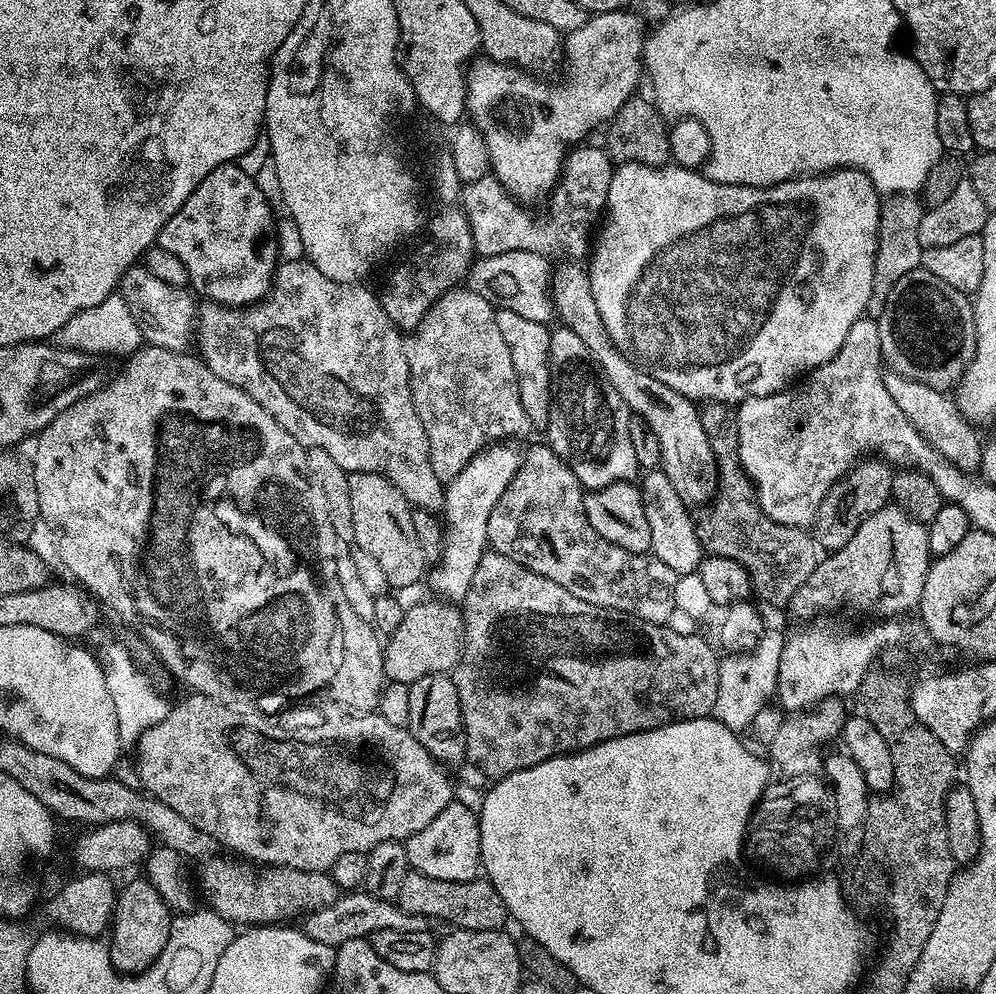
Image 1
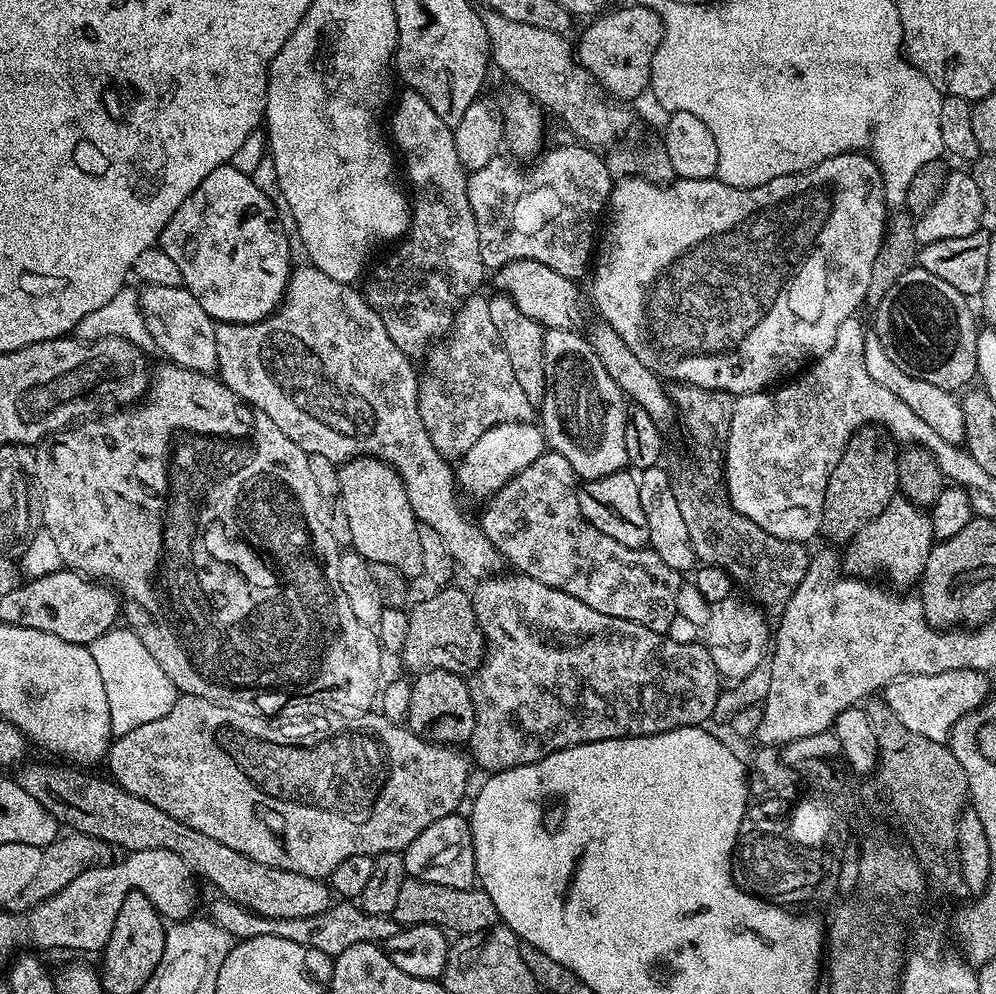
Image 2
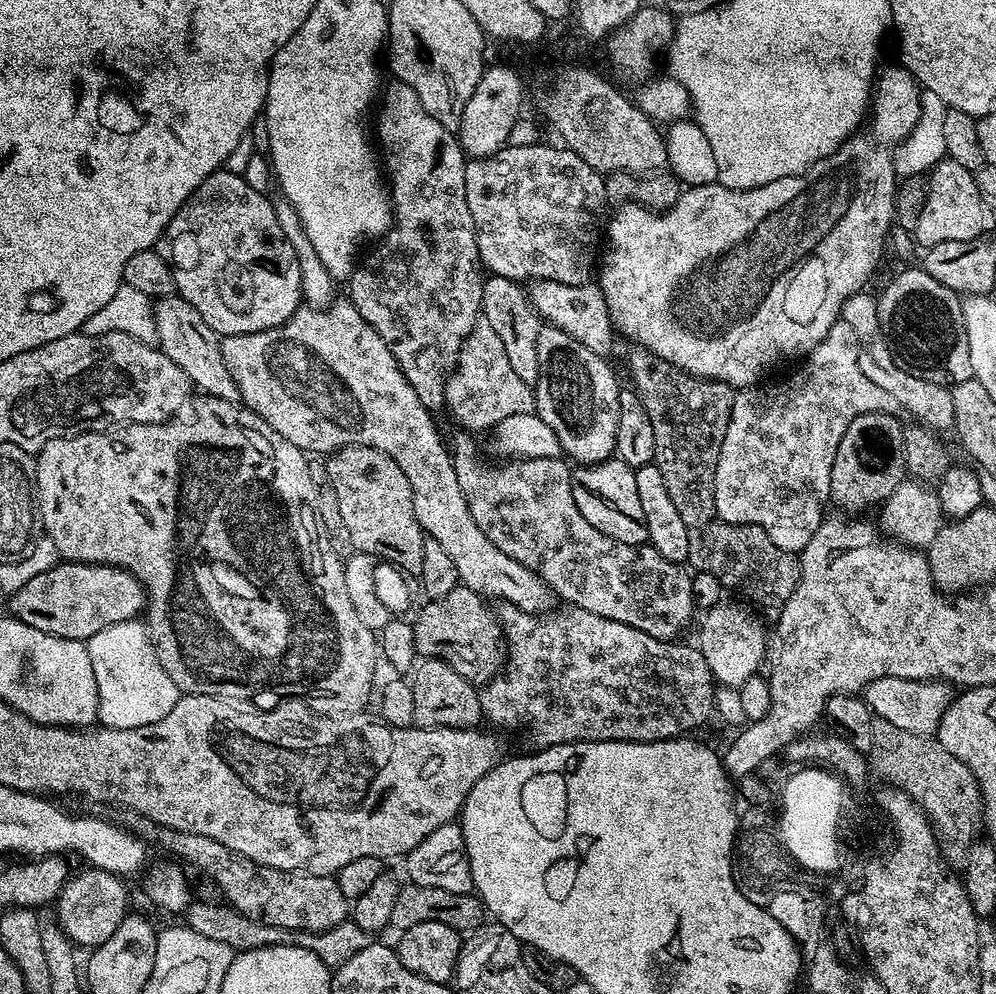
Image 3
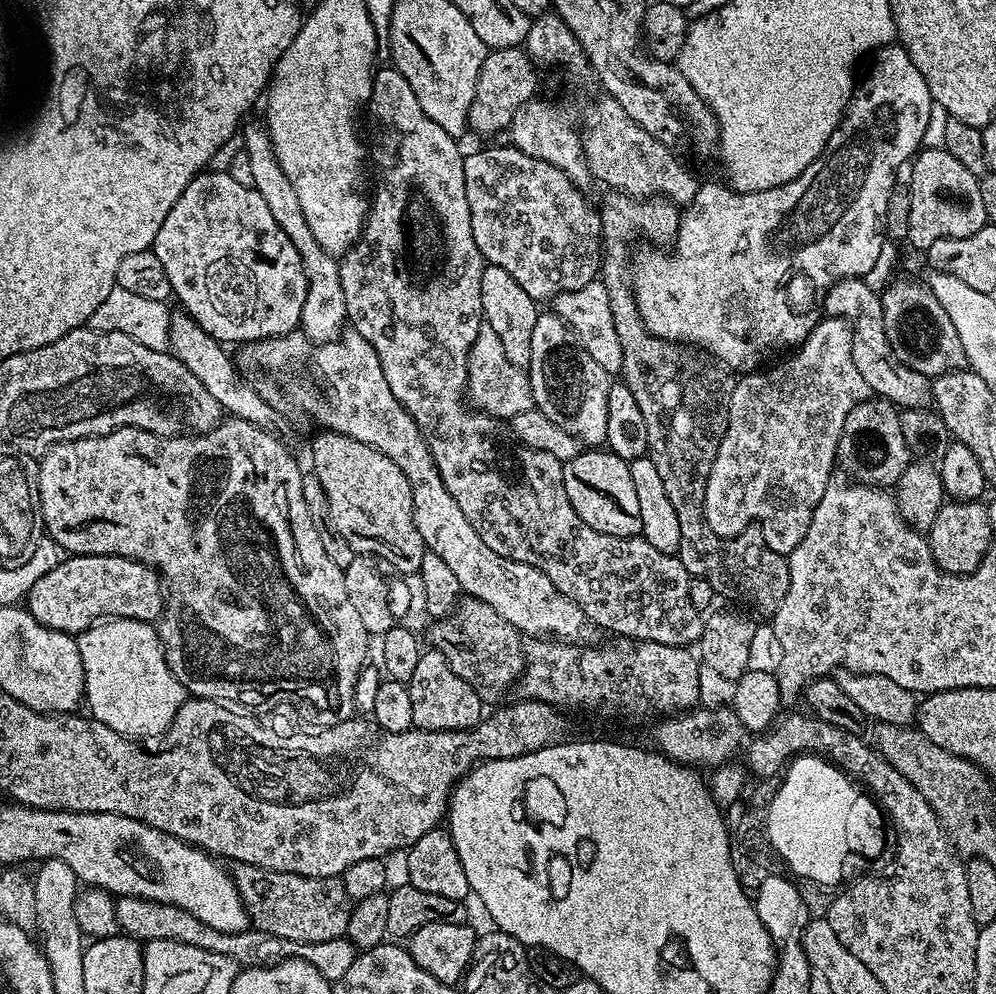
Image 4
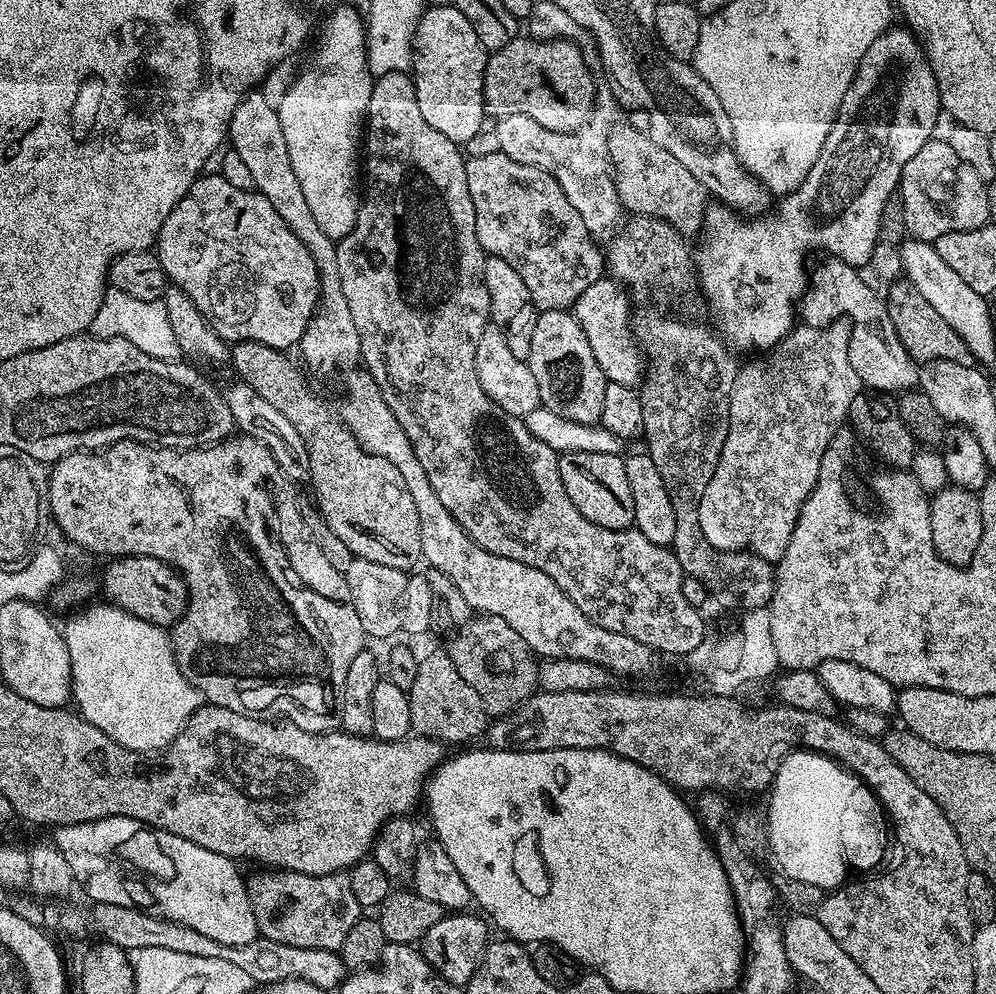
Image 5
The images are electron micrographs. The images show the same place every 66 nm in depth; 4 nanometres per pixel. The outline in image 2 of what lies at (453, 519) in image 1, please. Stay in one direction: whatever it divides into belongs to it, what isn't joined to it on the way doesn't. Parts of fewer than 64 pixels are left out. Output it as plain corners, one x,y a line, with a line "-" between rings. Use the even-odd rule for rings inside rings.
502,422
486,430
486,434
482,434
482,438
478,438
478,442
474,442
474,446
470,446
470,450
466,450
466,454
459,457
454,468
459,491
465,497
468,495
490,498
499,488
506,486
508,480
513,480
522,470
526,470
526,466
530,466
530,462
534,462
545,451
546,441
539,423

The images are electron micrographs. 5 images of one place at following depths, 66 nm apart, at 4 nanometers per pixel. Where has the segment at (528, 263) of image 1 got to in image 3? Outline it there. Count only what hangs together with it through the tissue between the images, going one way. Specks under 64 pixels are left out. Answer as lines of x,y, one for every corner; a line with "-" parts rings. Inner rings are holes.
534,280
531,281
527,294
545,325
570,334
574,342
582,342
582,346
594,350
594,354
611,357
614,325
599,283
563,284
553,280

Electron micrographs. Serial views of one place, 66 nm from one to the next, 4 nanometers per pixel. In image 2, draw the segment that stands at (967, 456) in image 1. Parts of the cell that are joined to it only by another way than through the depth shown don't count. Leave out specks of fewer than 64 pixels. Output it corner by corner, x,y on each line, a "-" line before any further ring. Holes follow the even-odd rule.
875,330
865,331
864,357
866,358
866,370
869,372
870,378
874,378
874,382
886,386
886,390
890,390
890,394
902,398
902,402
906,402
906,406
910,406
910,410
914,410
914,414
918,414
918,418
922,418
922,422
928,423
941,438
946,438
946,442
964,444
966,420
960,405
961,397
956,392
947,392
942,390
942,386
922,382
922,378
914,378
910,374
906,374
906,370
898,370
898,366
894,366
894,362
890,362
886,350
882,350
882,342

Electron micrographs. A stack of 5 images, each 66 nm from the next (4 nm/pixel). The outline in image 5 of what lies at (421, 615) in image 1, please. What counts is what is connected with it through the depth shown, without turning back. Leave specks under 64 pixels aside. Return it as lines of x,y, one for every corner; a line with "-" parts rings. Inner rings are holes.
483,614
469,620
457,632
460,633
446,645
446,651
458,674
478,690
489,717
506,716
527,703
537,691
540,669
537,657
521,636
502,618

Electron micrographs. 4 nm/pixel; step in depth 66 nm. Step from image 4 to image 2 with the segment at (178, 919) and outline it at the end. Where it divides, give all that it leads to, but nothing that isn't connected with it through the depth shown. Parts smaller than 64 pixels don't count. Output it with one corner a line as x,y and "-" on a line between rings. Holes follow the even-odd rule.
216,898
206,912
207,919
214,921
222,930
226,930
237,941
260,938
262,936
277,936
278,938
290,938
290,942
305,944
311,948
323,948
327,956
335,958
342,954
342,950
350,950
350,946
359,944
375,944
394,938
401,930
401,924
393,920
391,916
375,916
365,908
361,908
356,902
336,902
324,913
320,928
320,936
310,926
306,918
266,918
250,909
244,908
238,902

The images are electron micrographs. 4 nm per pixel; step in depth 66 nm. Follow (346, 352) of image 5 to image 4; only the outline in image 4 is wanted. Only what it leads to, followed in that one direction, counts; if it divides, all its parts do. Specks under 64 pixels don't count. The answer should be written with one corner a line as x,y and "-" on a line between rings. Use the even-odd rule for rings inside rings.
263,123
252,124
244,132
243,155
250,162
253,174
253,187
262,198
266,198
266,206
270,206
270,214
274,214
278,226
286,230
286,238
294,242
294,250
302,258
302,264
306,270
308,290
306,302
300,315
300,328
304,335
318,344
330,344
339,340
346,328
348,311
346,310
346,294
342,294
342,278
340,277
340,260
330,255
322,248
318,238
314,238
309,223
306,222
306,214
302,214
302,205
298,202
298,193
294,190
293,183
286,176
286,170
282,170
278,154
272,145
271,134

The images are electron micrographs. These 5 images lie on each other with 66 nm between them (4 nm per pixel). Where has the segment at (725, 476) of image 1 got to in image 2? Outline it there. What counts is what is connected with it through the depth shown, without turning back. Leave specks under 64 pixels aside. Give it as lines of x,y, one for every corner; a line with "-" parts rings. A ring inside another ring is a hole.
673,383
670,388
670,395
673,404
676,405
679,423
684,423
684,432
692,443
692,456
701,464
693,472
684,472
672,481
674,498
678,498
678,507
683,520
686,521
686,530
690,534
690,546
694,546
694,554
701,565
720,567
729,576
731,583
738,586
741,584
747,595
760,608
768,614
779,614
786,610
794,590
802,582
802,578
808,569
810,552
807,552
805,545
798,540
783,540
774,538
774,534
766,534
762,526
750,522
742,514
732,509
728,501
728,490
724,487
724,469
721,467
724,462
724,445
728,442
730,434
730,418
734,418
735,399
730,392
722,390
710,390
693,384

